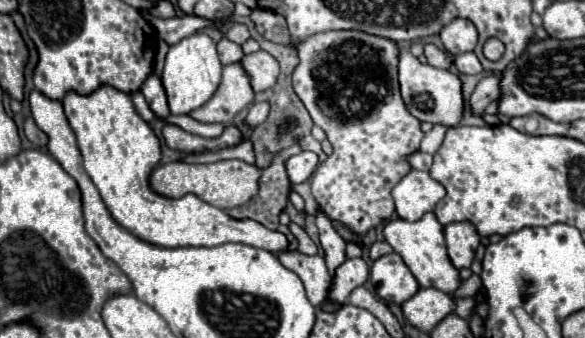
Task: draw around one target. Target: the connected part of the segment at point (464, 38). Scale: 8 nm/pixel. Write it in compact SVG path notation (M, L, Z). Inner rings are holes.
M456 18L452 20L450 24L446 24L440 32L440 38L442 38L442 44L444 48L458 56L462 52L470 52L476 42L478 42L478 32L474 28L474 24L470 20L464 20L464 18Z

